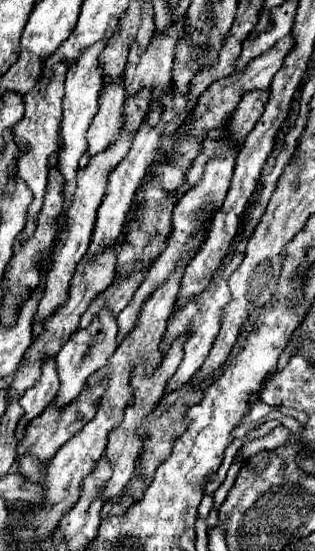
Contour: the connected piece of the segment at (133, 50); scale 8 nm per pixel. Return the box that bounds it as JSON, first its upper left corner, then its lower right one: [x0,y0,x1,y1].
[124,21,184,127]

